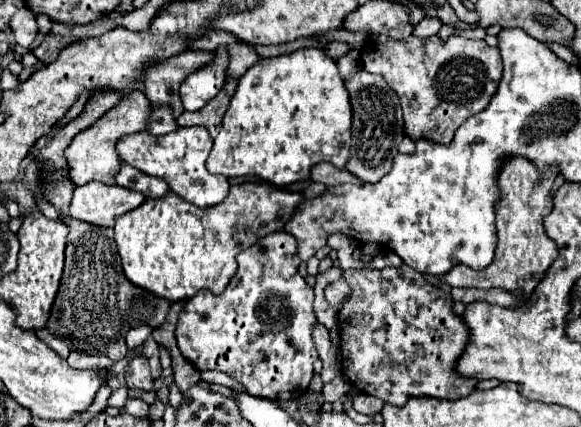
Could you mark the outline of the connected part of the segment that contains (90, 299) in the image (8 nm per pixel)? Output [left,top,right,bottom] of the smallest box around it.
[46,220,170,362]

